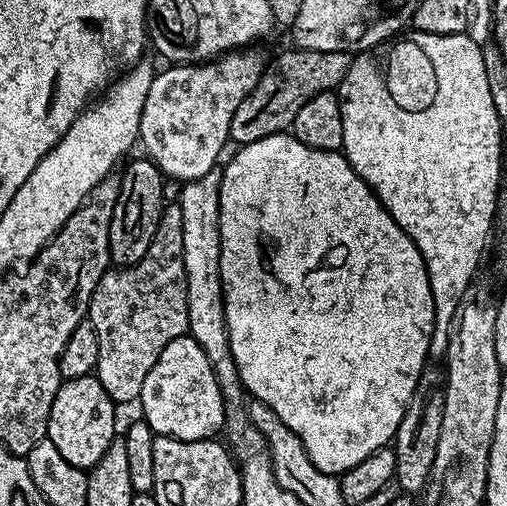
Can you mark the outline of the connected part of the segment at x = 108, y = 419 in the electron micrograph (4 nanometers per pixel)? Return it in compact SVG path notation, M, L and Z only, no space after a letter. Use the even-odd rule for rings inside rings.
M91 374L84 378L63 380L62 385L56 390L56 398L48 414L46 439L52 442L52 446L56 446L56 450L60 450L60 454L64 454L67 462L72 462L72 466L89 470L96 462L100 462L100 458L104 458L104 452L116 438L114 411L116 411L116 405L104 390L102 383L98 381L97 375Z

